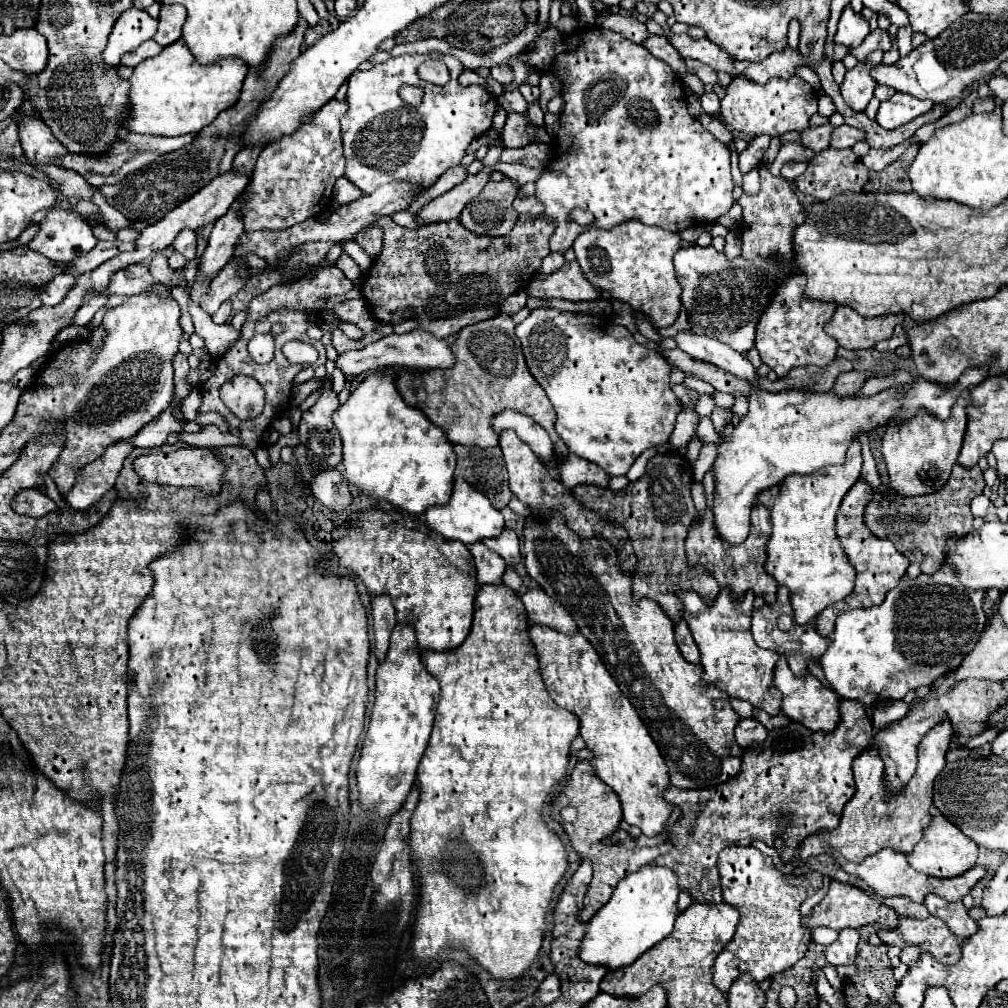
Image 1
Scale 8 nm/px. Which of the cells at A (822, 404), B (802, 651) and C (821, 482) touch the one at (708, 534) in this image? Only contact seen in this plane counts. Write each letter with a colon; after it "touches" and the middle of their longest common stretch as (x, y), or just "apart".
A: touches (714, 518)
B: touches (775, 597)
C: touches (765, 549)

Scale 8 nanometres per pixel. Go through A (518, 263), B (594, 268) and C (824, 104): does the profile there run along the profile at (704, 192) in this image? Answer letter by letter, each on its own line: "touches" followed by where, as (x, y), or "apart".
A: touches (552, 230)
B: touches (640, 221)
C: apart

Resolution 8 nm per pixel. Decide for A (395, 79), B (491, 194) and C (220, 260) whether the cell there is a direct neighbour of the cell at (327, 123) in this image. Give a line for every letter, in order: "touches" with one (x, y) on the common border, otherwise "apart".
A: touches (341, 137)
B: apart
C: touches (240, 219)

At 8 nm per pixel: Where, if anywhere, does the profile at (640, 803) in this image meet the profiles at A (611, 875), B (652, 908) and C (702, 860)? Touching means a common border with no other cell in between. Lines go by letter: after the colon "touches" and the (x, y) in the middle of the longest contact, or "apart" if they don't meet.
A: touches (609, 786)
B: apart
C: touches (664, 798)

